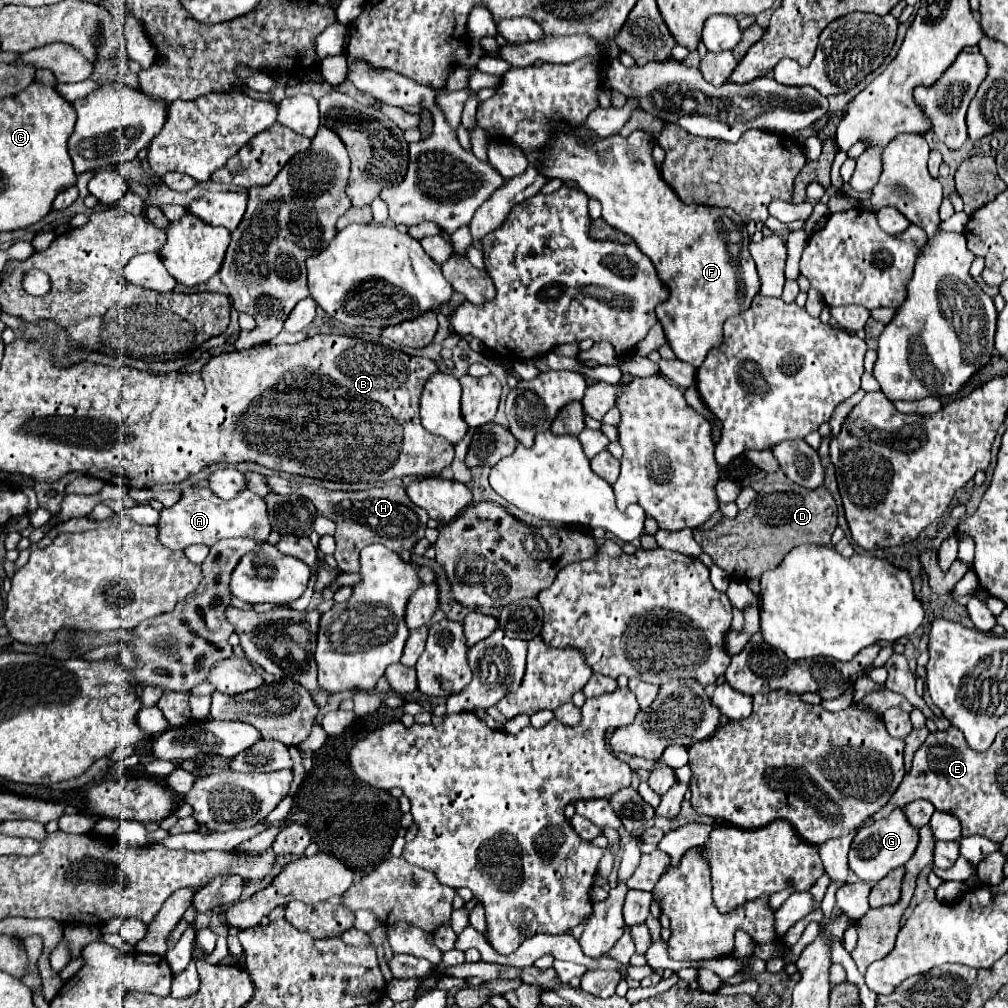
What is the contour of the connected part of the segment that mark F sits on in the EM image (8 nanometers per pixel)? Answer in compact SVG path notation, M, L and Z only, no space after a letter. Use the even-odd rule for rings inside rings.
M582 126L576 128L558 128L550 144L540 150L540 170L550 178L574 180L580 190L584 190L590 198L598 198L602 204L602 218L616 230L634 238L640 250L652 258L652 264L658 272L658 278L664 286L668 286L668 300L658 304L656 316L666 332L666 340L672 346L678 360L692 364L694 368L702 366L706 354L712 348L722 344L722 326L730 316L740 314L750 306L754 296L758 294L758 270L748 252L748 232L742 218L728 208L702 206L702 204L682 204L674 190L662 180L658 166L652 160L654 138L644 130L632 132L628 138L620 134L610 138L594 138ZM720 230L740 230L740 258L738 262L730 254L728 236Z

